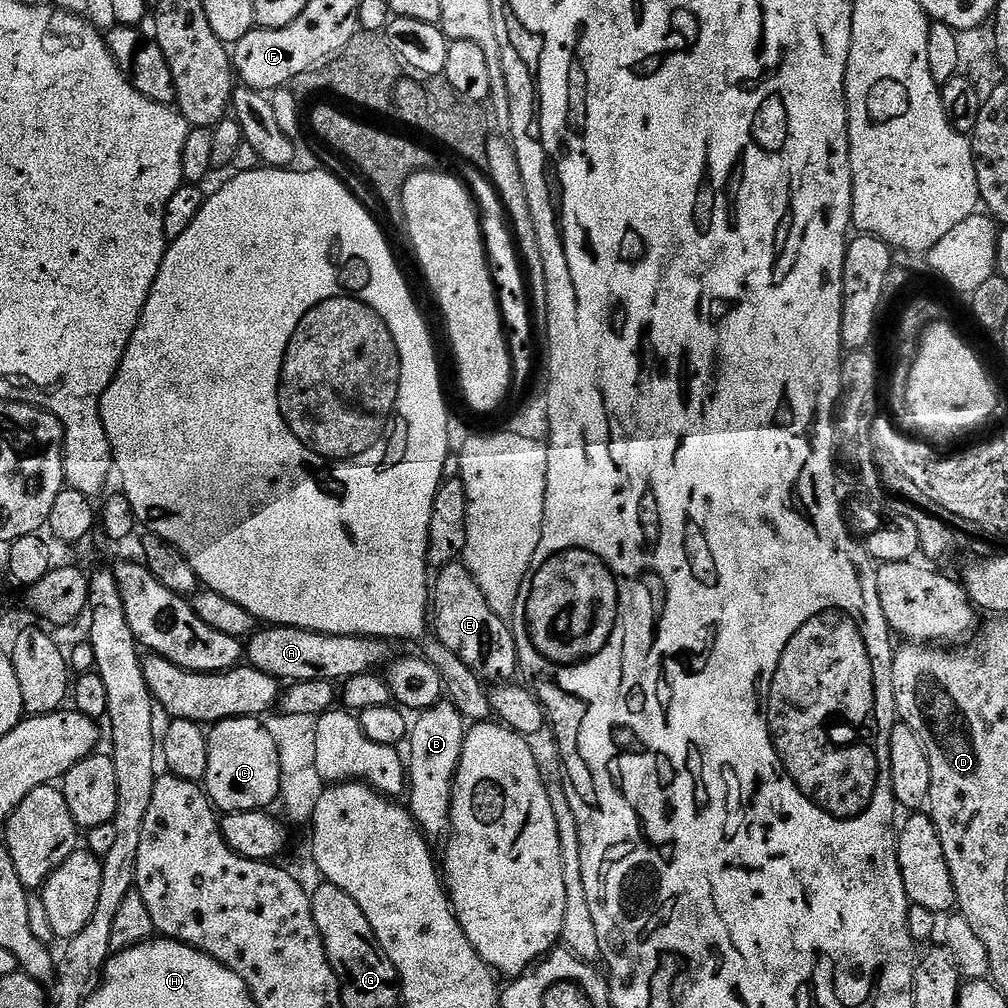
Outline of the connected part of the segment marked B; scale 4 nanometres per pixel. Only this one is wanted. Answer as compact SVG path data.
M441 700L423 711L413 723L410 732L410 811L425 836L443 837L449 831L452 818L452 784L462 758L467 725L464 716L450 700Z

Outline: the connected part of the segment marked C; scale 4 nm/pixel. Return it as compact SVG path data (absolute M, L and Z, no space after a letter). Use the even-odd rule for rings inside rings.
M247 716L219 720L207 733L210 762L202 781L213 808L224 814L262 812L281 799L282 766L278 746L263 719Z

